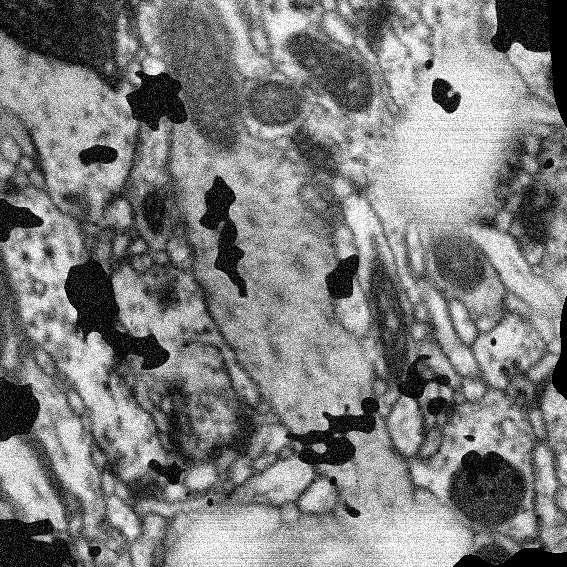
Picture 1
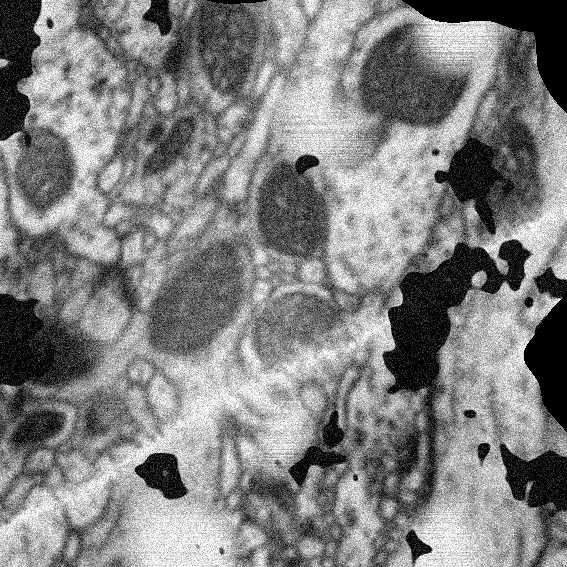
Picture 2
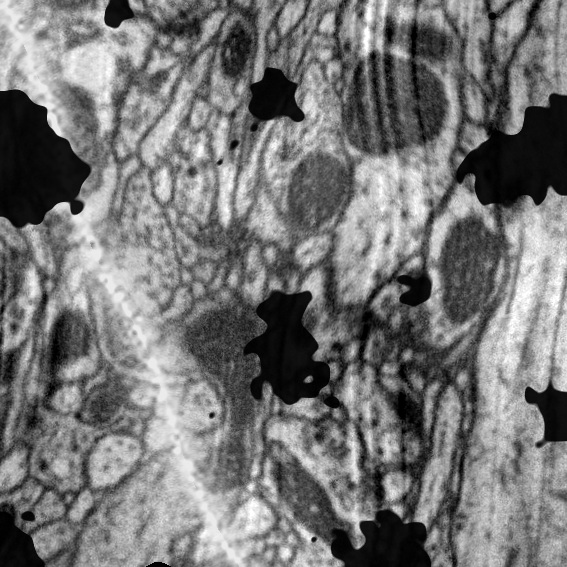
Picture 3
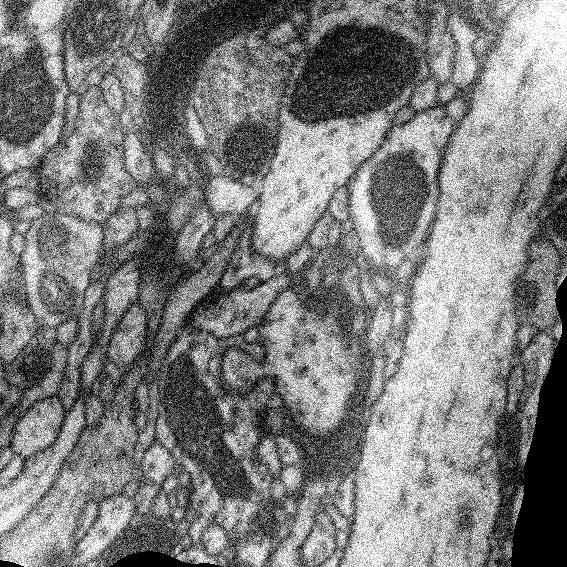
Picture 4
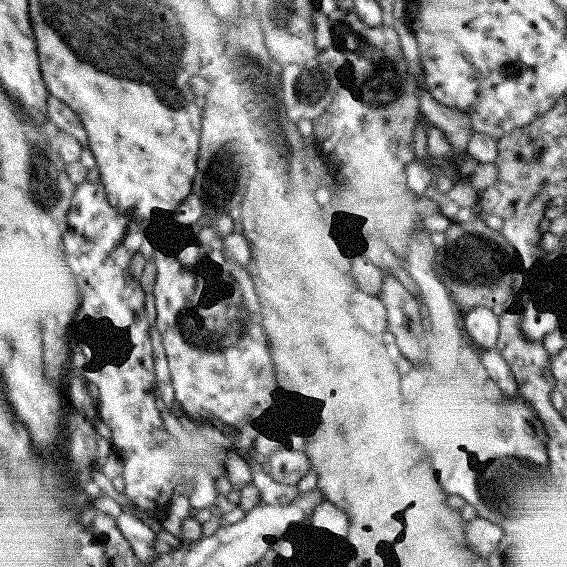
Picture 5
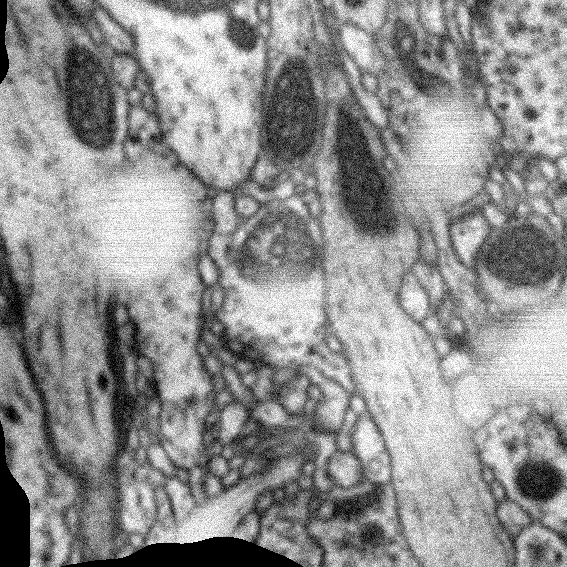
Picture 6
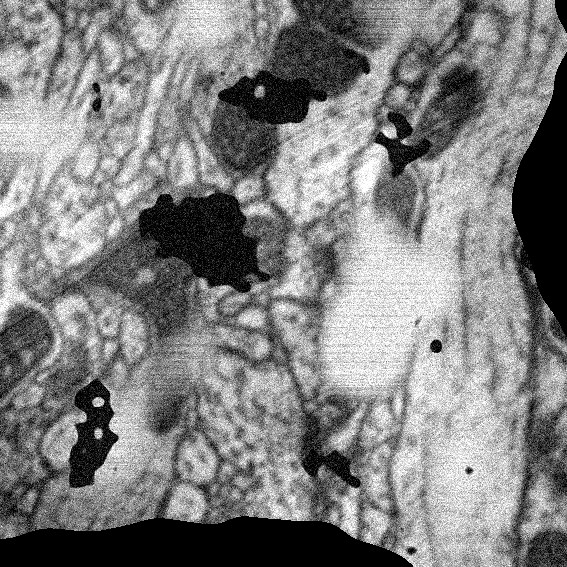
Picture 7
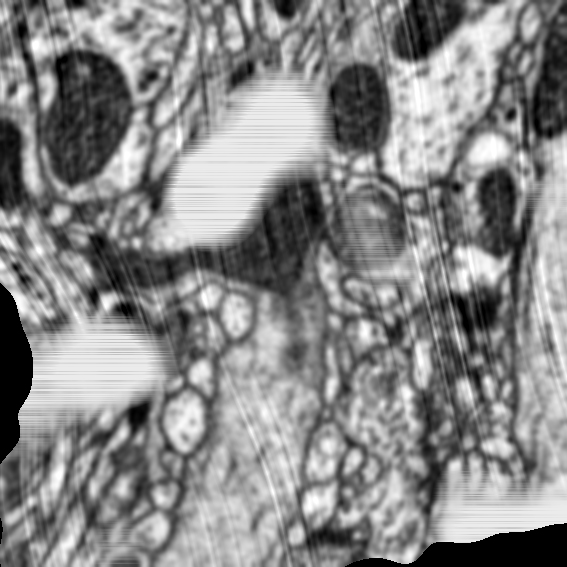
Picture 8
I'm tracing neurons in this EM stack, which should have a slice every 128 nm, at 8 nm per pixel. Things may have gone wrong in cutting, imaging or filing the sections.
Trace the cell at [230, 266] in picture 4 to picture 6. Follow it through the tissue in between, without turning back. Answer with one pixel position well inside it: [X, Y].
[270, 258]

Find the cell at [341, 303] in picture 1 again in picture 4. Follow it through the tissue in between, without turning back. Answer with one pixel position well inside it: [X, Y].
[128, 341]

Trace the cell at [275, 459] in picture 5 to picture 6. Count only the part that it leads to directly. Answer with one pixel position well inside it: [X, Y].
[330, 412]

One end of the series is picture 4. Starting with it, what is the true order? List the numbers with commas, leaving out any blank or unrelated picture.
4, 3, 7, 8, 2, 6, 5, 1

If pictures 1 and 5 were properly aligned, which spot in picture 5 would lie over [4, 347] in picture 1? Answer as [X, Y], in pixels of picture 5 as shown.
[34, 341]

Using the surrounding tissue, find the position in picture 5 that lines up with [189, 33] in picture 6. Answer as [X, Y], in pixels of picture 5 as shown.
[130, 104]

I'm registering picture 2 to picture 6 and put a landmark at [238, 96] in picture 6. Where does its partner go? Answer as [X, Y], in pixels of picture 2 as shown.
[359, 209]

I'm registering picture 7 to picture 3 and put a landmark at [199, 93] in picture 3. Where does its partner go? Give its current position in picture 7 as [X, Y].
[108, 46]

